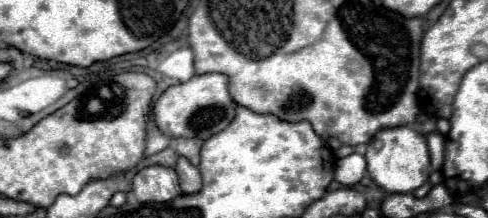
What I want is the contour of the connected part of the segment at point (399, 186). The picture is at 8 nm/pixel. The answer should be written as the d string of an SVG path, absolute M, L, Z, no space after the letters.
M407 125L377 131L373 139L367 143L365 159L369 175L387 193L411 193L417 187L421 187L427 181L427 175L431 173L427 141L417 129Z

